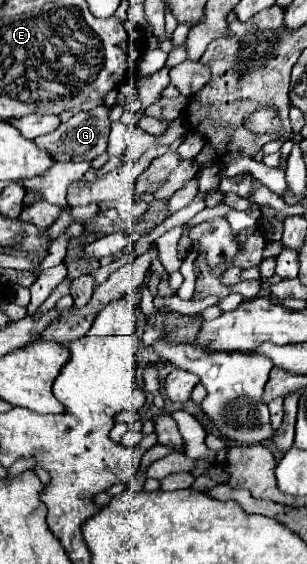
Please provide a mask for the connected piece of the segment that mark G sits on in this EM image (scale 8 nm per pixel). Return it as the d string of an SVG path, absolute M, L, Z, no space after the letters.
M97 106L89 112L77 112L69 122L63 122L57 130L37 138L37 146L49 150L59 162L77 162L77 160L93 160L95 156L103 154L107 150L109 142L109 130L111 130L111 120L109 120L109 108L107 106Z

